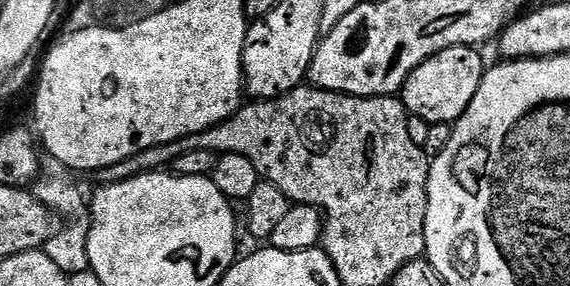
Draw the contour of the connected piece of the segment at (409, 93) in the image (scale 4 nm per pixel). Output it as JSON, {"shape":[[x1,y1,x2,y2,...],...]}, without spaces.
{"shape":[[459,45,438,51,438,55,423,61,410,79,406,79,402,90,402,102,408,113,426,119,431,126,459,121,466,107,470,107,486,72,480,52,479,48]]}

